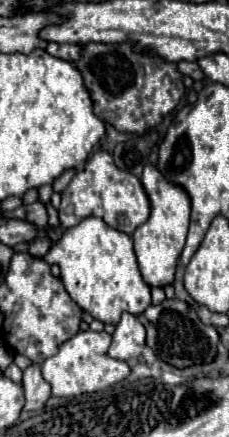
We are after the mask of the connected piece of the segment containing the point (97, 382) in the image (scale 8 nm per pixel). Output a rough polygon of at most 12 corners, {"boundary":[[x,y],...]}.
{"boundary":[[77,333],[43,363],[55,397],[103,391],[131,369],[111,335]]}

